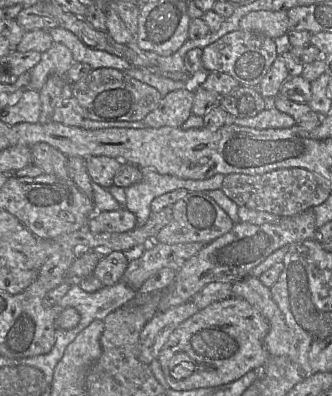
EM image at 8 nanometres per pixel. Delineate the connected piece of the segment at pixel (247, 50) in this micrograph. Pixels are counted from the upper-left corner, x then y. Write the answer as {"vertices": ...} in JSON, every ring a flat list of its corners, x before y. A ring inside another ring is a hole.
{"vertices":[[237,29,202,49,202,64,205,72,229,74,239,86,257,88,277,57,275,40,261,33]]}

